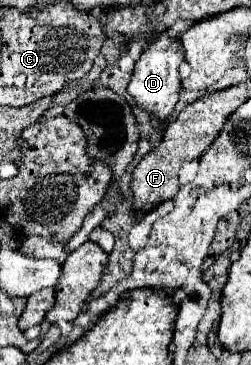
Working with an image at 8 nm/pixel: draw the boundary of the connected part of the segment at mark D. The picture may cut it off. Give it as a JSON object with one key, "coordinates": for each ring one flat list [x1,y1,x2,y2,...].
{"coordinates":[[161,35,161,39,149,43,149,47,141,53,139,61,135,63,133,77,129,81,127,91,131,93,131,97,141,109,153,113,159,121,167,121,167,117,171,117,171,113,175,111,175,105,179,101,179,91,181,91,179,65,183,61,185,61,183,45,177,39]]}

